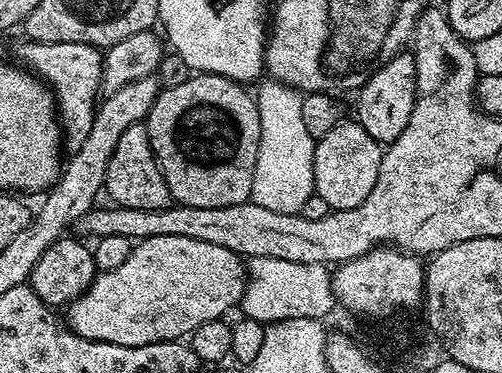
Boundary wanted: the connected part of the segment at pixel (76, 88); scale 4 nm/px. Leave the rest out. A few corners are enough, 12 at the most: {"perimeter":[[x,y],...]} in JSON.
{"perimeter":[[28,38],[16,59],[53,89],[64,151],[81,149],[102,95],[102,49]]}

